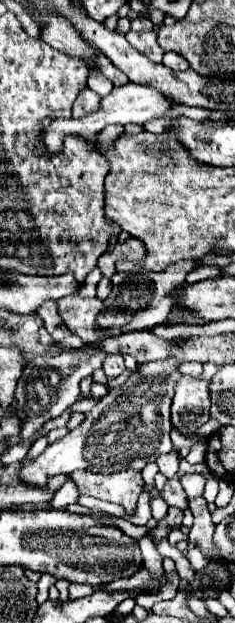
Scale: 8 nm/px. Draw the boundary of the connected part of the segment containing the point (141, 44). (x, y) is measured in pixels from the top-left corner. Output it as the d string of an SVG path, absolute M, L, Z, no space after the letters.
M149 30L149 32L127 32L125 34L125 38L127 38L127 42L135 48L135 50L139 50L141 54L145 54L145 56L149 56L149 60L153 60L153 62L161 62L161 58L163 58L163 52L161 52L161 48L159 48L159 44L157 44L157 32L155 30Z

